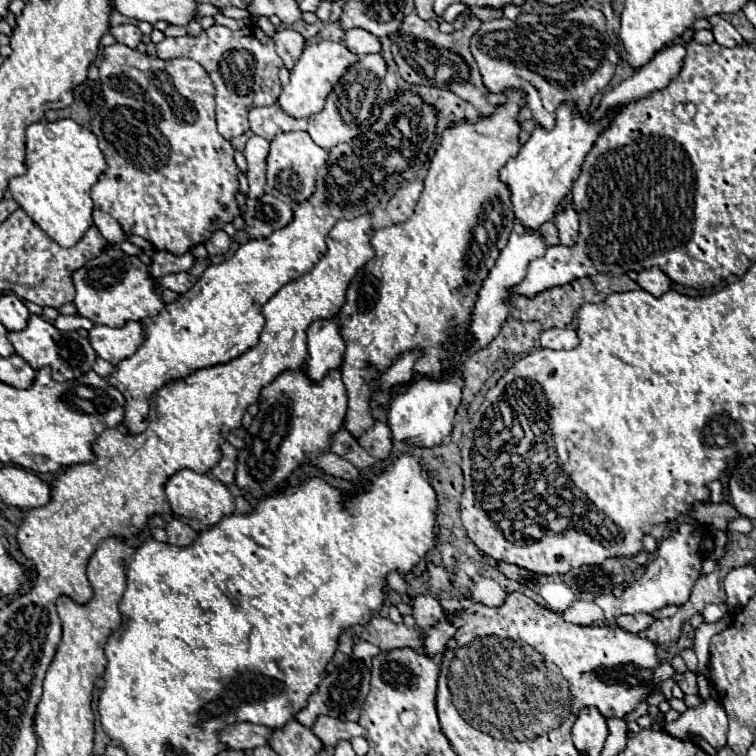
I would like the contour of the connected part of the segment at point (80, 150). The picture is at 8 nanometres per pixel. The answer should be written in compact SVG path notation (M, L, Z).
M65 118L57 122L35 122L27 126L27 174L11 178L13 200L41 226L59 246L75 246L93 224L91 186L105 172L107 164L89 128Z

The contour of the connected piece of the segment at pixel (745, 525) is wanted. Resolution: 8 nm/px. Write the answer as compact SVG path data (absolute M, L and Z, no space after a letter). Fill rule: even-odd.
M740 516L734 519L726 531L728 537L728 545L731 544L731 538L734 533L748 534L753 530L753 522L749 518Z

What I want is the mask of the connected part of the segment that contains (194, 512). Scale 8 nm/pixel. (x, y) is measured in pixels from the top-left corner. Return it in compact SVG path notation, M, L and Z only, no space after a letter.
M181 470L167 480L165 492L167 492L167 500L175 514L179 514L185 520L199 520L207 528L217 526L223 516L229 516L235 512L235 500L229 488L217 478L211 478L207 474L197 474L193 470Z

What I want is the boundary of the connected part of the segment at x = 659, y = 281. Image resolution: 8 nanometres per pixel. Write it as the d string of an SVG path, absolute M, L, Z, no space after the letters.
M649 268L649 270L639 272L637 284L653 296L661 296L671 288L671 280L659 268Z

